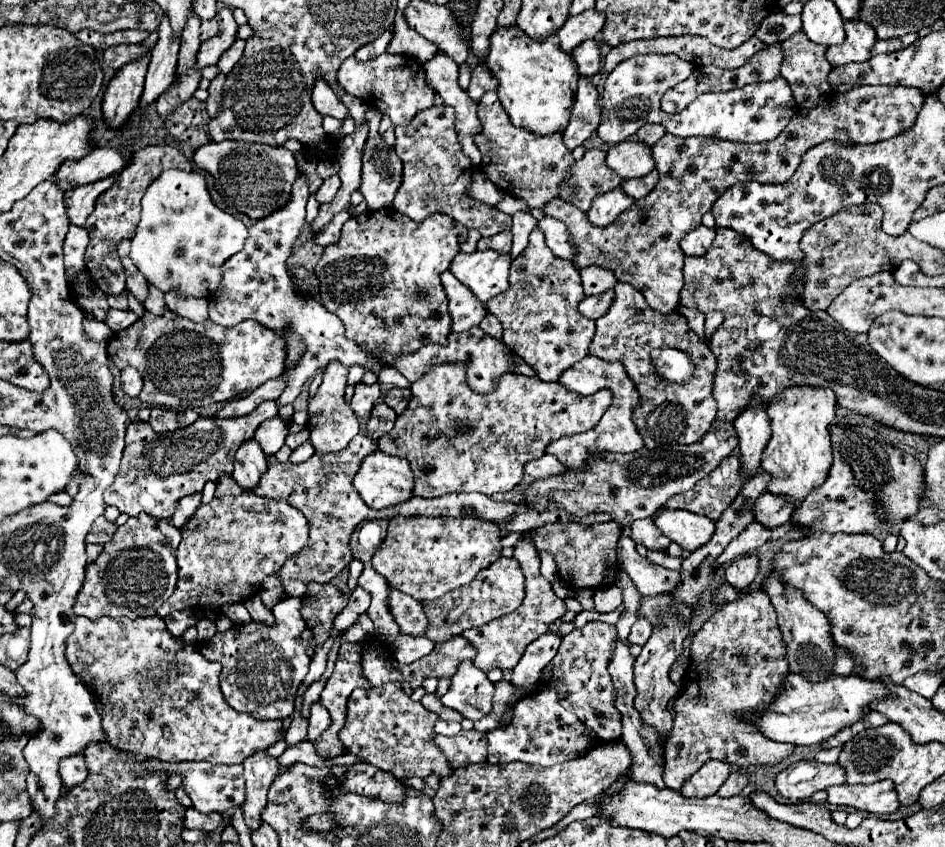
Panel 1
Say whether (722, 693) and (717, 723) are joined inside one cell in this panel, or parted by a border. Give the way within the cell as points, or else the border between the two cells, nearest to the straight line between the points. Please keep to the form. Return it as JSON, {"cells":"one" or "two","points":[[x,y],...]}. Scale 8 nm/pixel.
{"cells":"one","points":[[720,708]]}

